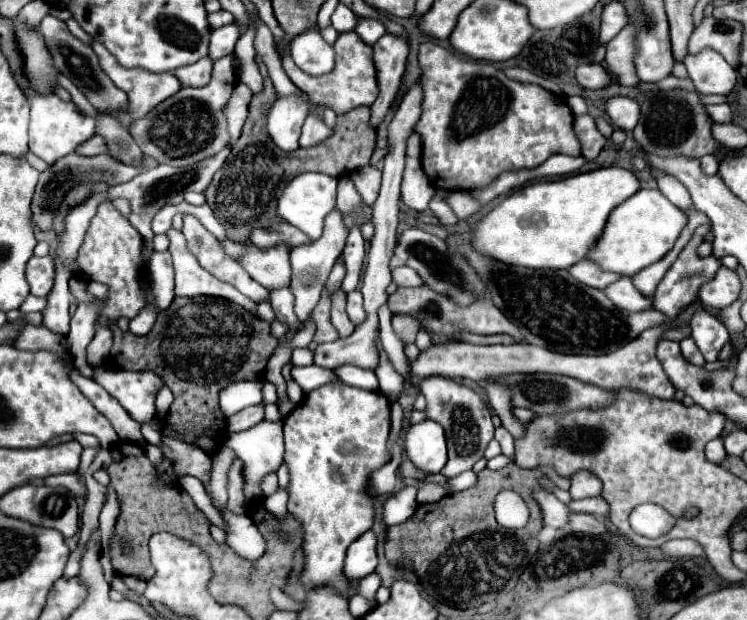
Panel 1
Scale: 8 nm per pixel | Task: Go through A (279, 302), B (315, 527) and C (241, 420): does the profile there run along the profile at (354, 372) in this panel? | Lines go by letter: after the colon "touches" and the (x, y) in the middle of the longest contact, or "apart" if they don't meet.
A: apart
B: touches (358, 387)
C: apart

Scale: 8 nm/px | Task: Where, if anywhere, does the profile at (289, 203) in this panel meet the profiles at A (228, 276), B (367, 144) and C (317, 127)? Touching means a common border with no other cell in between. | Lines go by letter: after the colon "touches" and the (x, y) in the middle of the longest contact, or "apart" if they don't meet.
A: apart
B: touches (292, 179)
C: apart

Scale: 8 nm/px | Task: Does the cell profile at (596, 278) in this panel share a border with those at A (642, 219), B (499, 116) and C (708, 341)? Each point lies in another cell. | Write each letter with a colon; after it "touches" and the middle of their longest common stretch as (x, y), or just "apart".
A: touches (602, 267)
B: apart
C: apart

